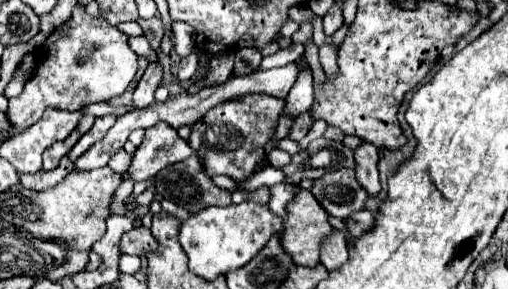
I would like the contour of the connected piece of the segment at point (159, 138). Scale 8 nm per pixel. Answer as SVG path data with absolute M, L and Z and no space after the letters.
M160 121L154 127L146 129L144 141L136 149L136 155L124 179L132 177L134 181L148 181L166 165L184 161L188 157L198 157L202 161L200 153L190 149L190 145L176 133L176 129Z

